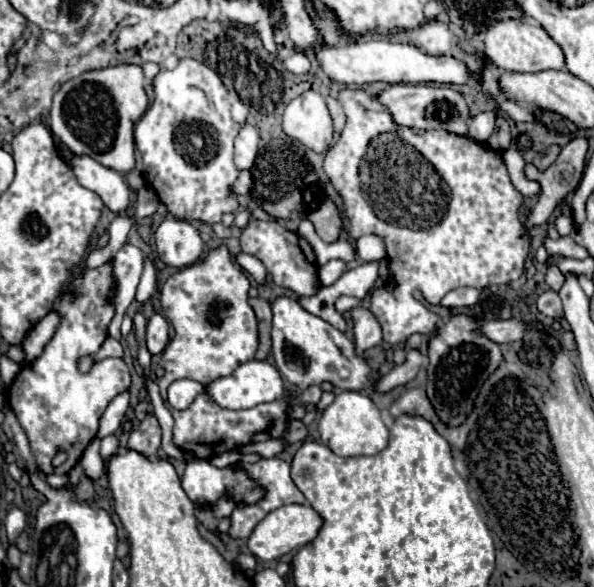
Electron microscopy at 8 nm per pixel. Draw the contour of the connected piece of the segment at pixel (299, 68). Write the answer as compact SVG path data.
M293 53L291 57L285 59L285 67L293 73L293 75L303 75L311 69L311 61L303 55L303 53Z

